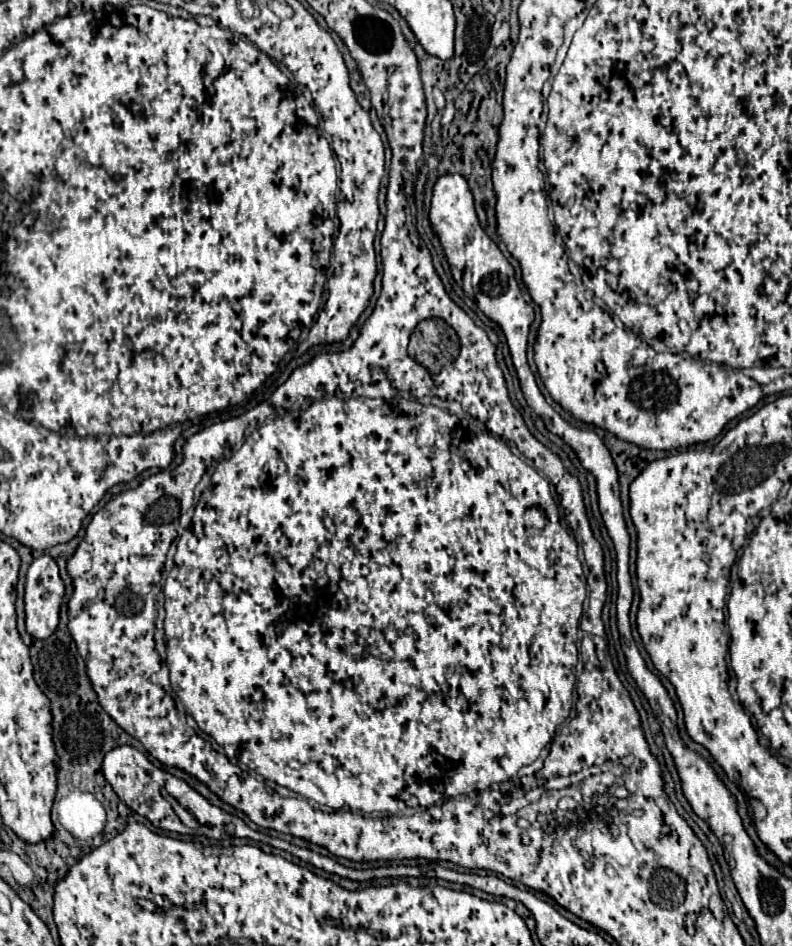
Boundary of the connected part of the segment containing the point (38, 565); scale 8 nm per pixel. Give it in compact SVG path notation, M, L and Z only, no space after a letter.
M44 554L32 560L24 584L26 632L32 638L48 638L56 630L62 596L64 584L54 558Z

